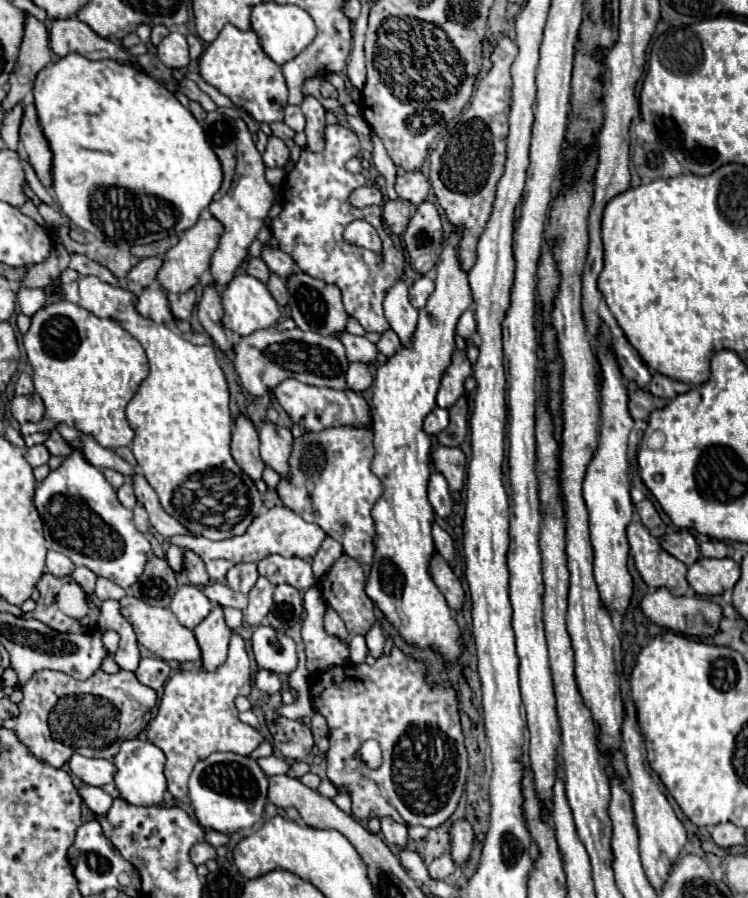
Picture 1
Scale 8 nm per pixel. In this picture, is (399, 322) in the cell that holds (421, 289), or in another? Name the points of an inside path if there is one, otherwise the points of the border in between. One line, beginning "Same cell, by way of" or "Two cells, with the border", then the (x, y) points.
Two cells, with the border (410, 284), (410, 302), (412, 303), (412, 306), (414, 306), (414, 308), (419, 309)

